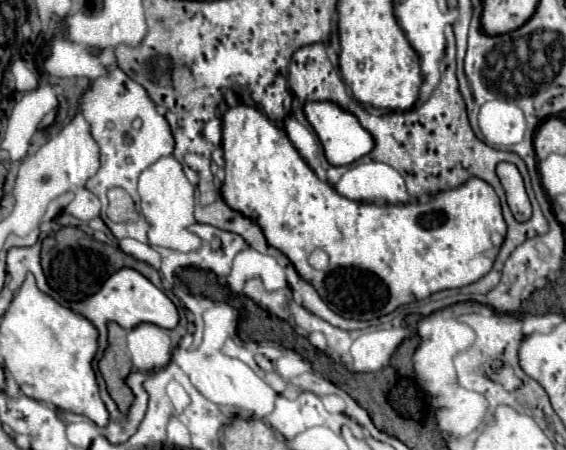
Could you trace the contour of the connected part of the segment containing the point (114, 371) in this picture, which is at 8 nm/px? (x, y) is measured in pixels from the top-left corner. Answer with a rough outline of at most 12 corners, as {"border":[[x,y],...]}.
{"border":[[108,323],[108,347],[98,361],[120,411],[132,403],[124,377],[132,371],[126,329]]}

